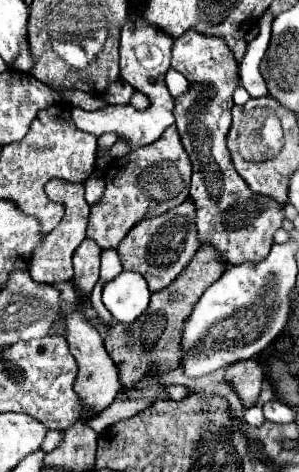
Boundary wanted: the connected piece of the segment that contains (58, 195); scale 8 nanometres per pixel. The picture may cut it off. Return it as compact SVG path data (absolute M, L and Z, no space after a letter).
M53 178L45 184L45 192L51 200L59 202L65 206L65 216L59 222L59 226L55 230L51 230L45 236L45 242L41 248L35 250L33 258L31 258L31 266L29 266L29 274L33 280L37 282L69 282L73 276L73 252L77 250L77 246L83 242L85 238L85 230L87 230L87 220L89 220L89 204L85 202L83 194L85 194L85 186L83 182L67 182L61 178Z

